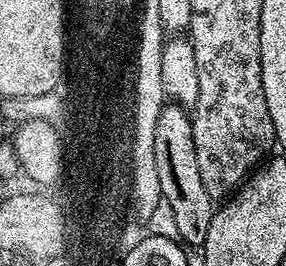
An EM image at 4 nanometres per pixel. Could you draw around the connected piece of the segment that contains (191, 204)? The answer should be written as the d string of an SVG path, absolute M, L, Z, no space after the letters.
M168 103L161 110L157 126L154 127L154 156L161 195L174 210L179 240L188 247L203 246L214 212L214 199L206 195L206 186L202 184L202 171L198 171L198 155L194 155L192 119L185 106Z

